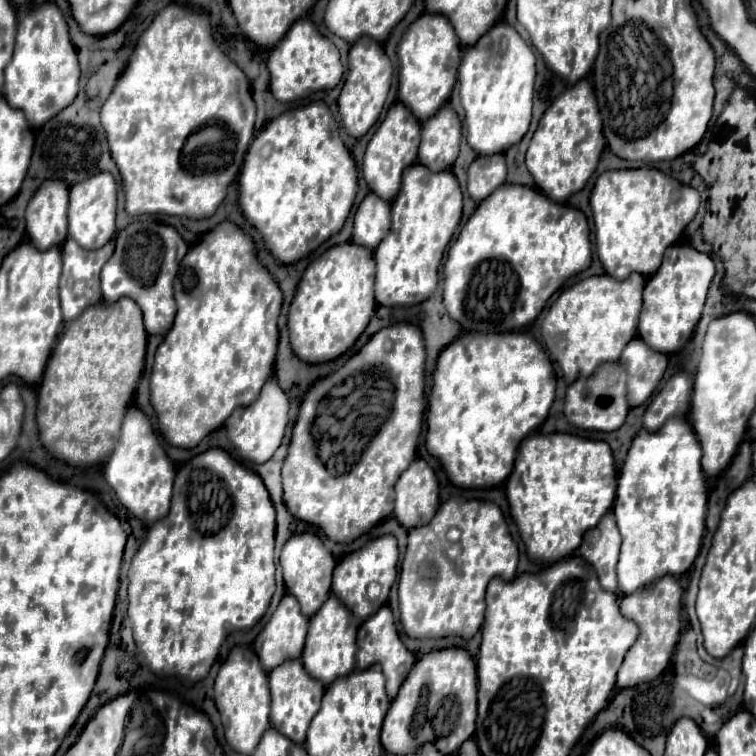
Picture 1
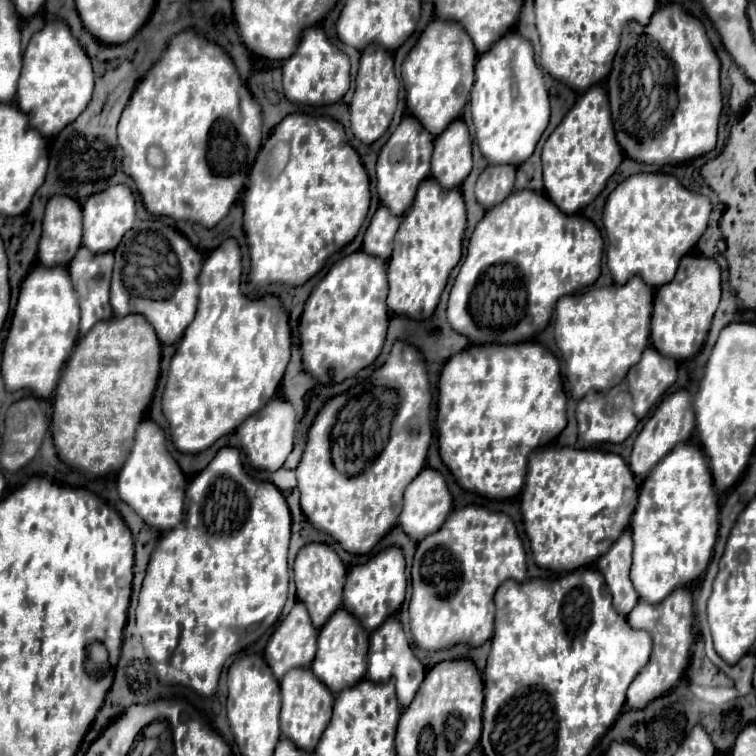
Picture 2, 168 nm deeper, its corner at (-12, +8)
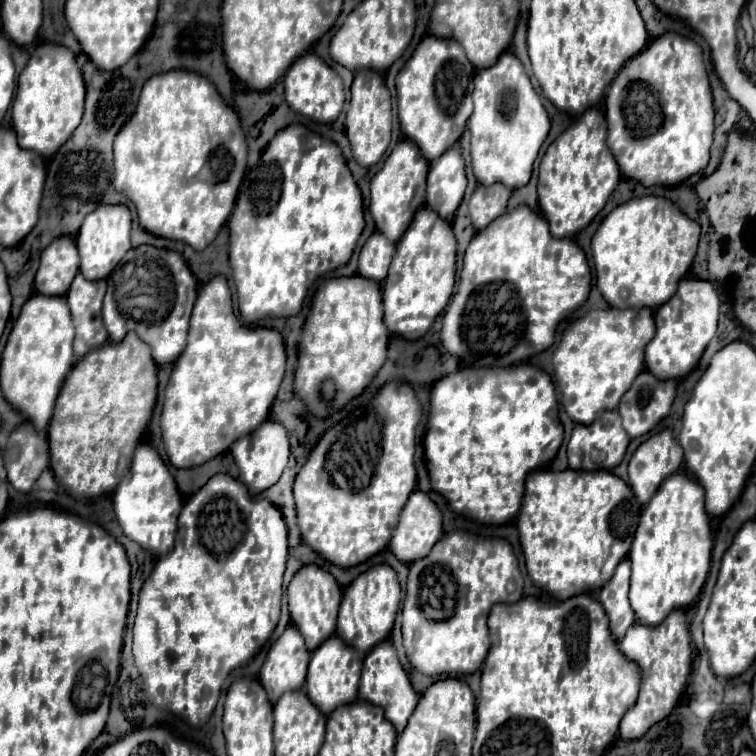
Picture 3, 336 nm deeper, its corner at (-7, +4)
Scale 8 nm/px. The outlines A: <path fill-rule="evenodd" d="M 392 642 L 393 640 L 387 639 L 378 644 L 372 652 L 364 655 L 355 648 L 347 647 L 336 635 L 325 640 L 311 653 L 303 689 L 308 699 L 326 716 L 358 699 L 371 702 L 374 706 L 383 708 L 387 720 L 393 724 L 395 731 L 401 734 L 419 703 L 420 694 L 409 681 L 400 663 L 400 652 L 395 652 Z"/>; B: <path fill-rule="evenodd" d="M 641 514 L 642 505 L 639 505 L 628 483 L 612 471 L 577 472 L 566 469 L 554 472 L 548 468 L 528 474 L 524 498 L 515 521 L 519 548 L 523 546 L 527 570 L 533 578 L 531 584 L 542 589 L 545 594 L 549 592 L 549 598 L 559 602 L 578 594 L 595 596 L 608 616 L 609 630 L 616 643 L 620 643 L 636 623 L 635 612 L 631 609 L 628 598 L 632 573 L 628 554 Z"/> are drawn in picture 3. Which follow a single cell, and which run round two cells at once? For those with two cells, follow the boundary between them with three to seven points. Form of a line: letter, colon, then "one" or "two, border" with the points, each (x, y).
A: two, border (364, 655), (357, 691), (358, 698)
B: two, border (627, 559), (624, 558), (616, 566), (612, 576), (594, 595)

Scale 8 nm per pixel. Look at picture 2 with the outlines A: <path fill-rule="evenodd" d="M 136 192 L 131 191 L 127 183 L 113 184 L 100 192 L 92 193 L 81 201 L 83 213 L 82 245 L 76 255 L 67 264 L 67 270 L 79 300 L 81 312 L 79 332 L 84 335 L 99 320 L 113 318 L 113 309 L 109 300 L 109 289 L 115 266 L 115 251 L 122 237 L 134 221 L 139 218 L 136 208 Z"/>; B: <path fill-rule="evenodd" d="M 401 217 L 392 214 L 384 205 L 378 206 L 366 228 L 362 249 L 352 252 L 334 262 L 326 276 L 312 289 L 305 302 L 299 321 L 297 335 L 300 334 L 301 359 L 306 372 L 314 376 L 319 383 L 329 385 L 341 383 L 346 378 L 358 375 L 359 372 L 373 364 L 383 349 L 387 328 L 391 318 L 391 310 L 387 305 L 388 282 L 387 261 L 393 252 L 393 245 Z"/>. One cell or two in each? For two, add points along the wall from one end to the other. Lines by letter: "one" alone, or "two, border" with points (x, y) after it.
A: two, border (82, 245), (85, 245), (92, 252), (112, 251)
B: two, border (362, 249), (374, 255), (386, 261)

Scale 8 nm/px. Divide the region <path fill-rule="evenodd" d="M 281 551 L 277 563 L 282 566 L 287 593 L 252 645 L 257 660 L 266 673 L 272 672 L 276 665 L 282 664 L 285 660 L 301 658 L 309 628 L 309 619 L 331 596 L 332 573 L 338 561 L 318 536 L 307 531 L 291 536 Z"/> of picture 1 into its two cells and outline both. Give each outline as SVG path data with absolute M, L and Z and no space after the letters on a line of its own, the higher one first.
M307 531L291 536L281 551L277 563L282 566L286 591L298 600L302 614L310 619L331 596L332 573L338 560L333 557L318 536Z
M286 593L279 604L278 609L272 614L272 618L260 631L252 645L257 660L266 673L272 672L276 665L282 664L285 660L301 658L309 628L309 619L302 614L301 606L292 594Z

